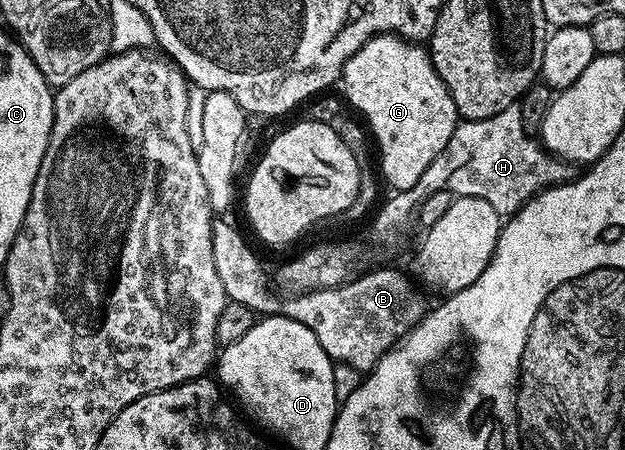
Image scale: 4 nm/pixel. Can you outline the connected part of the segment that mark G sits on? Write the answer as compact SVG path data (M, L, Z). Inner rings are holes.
M378 34L376 37L370 38L369 41L365 42L364 45L342 65L340 86L346 89L347 100L359 110L357 113L368 123L368 130L372 135L373 141L376 143L377 153L378 150L382 153L382 162L380 158L380 174L382 170L383 175L381 174L381 177L383 179L386 177L387 180L394 185L393 189L395 191L412 188L412 184L416 184L416 180L420 180L420 176L424 176L424 168L428 168L428 164L432 164L432 160L436 160L436 156L440 156L440 152L448 144L448 140L452 140L452 132L458 127L460 121L456 104L452 100L452 96L448 92L444 80L440 80L440 76L436 72L434 62L430 58L429 49L427 49L425 45L417 42L407 42L406 39L400 38L396 34Z

